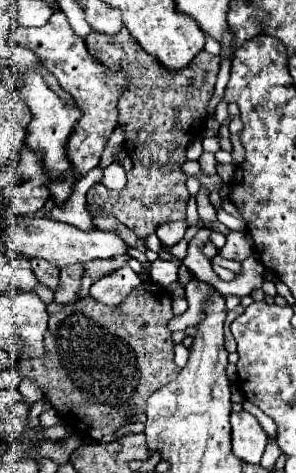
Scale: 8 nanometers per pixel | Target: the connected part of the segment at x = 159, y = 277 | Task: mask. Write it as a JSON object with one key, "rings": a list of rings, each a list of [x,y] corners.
{"rings":[[[155,260],[151,264],[149,274],[151,274],[153,282],[157,282],[159,286],[167,288],[169,284],[173,284],[177,280],[177,264],[167,262],[167,260]]]}

